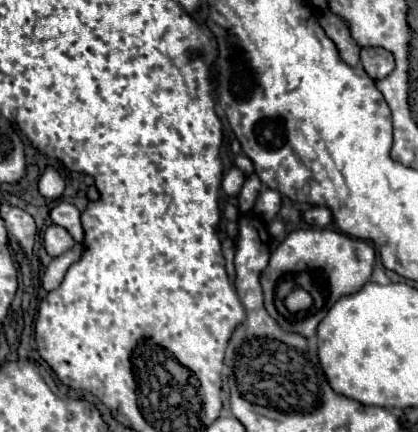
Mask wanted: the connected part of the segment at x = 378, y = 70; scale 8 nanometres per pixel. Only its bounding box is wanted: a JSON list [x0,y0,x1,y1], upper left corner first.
[361,47,395,81]

